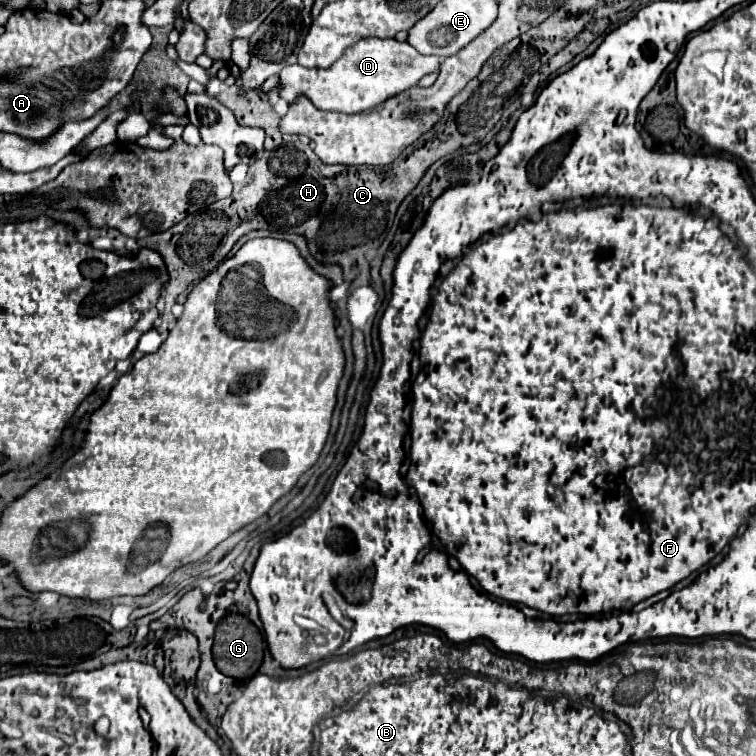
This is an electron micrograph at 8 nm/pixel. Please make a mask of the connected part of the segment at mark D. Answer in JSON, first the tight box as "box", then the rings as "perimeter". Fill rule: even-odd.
{"box":[278,38,440,114],"perimeter":[[[364,38],[360,42],[356,42],[356,46],[350,46],[344,52],[344,58],[340,58],[336,64],[332,64],[330,68],[304,68],[300,64],[292,64],[286,66],[278,76],[278,88],[280,88],[280,98],[284,98],[288,104],[296,102],[298,96],[306,96],[314,106],[318,106],[320,110],[336,110],[336,112],[346,112],[346,114],[356,114],[356,112],[364,112],[370,108],[376,108],[378,104],[382,104],[384,100],[396,96],[402,90],[408,90],[412,86],[418,84],[418,80],[430,72],[438,72],[440,70],[440,58],[438,56],[424,56],[420,54],[416,48],[412,48],[408,42],[398,42],[394,38]]]}

